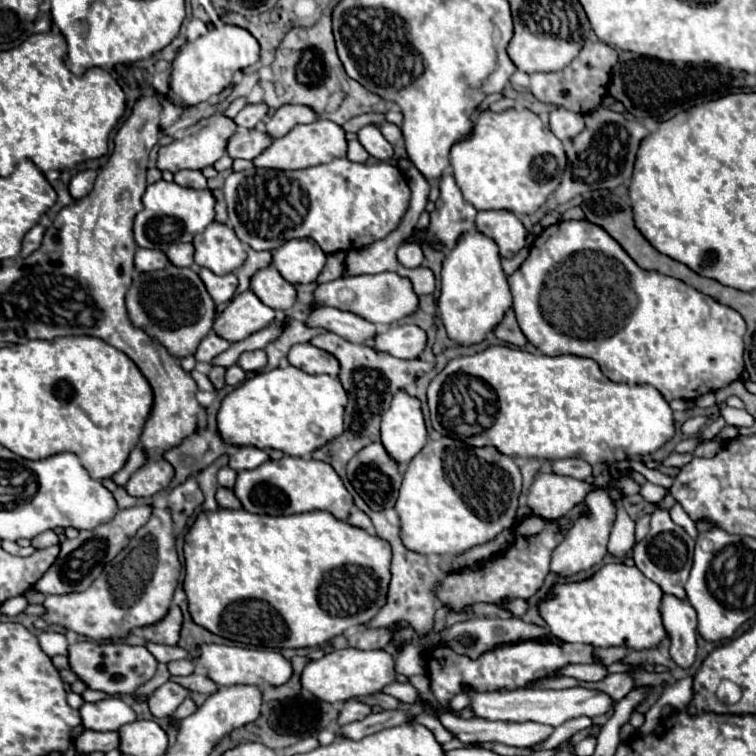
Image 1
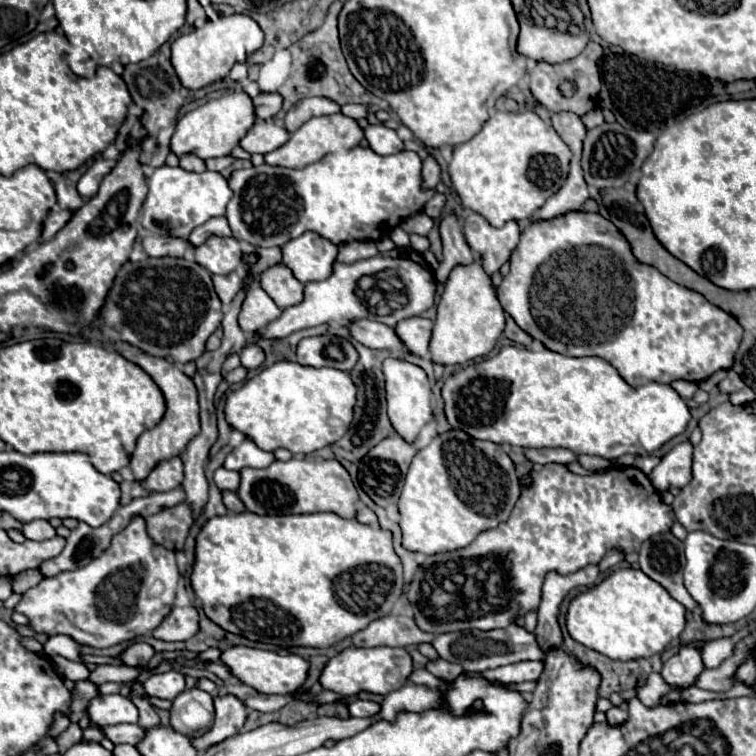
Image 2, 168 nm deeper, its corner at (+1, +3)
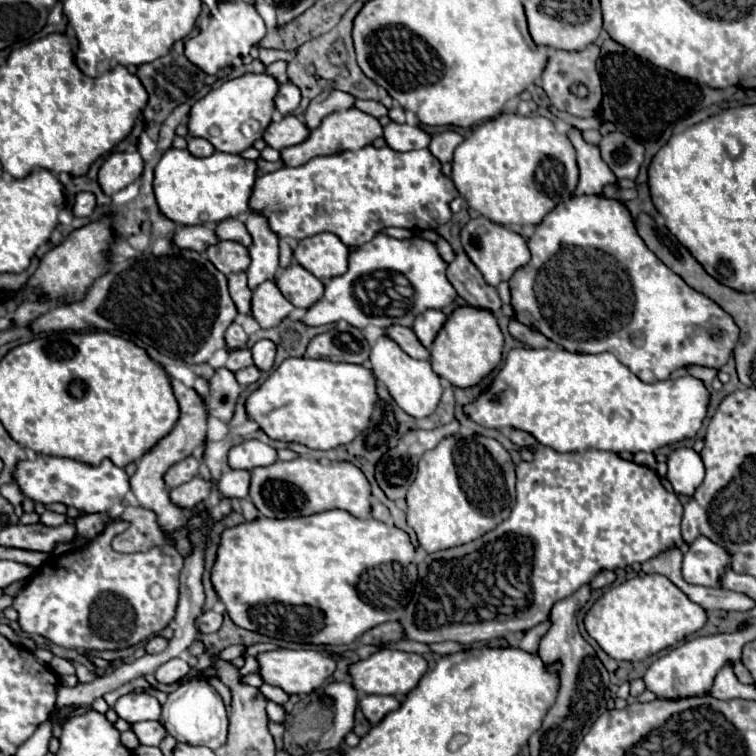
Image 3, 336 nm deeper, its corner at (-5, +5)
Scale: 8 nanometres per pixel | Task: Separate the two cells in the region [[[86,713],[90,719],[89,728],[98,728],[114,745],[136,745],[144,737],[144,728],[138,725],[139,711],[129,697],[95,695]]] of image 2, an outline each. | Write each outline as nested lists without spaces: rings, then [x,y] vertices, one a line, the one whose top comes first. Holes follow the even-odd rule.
[[[121,694],[95,695],[86,708],[90,721],[99,726],[138,723],[139,711],[129,697]]]
[[[90,721],[89,728],[98,728],[109,741],[116,744],[132,744],[136,745],[144,737],[144,728],[138,723],[135,724],[116,724],[108,726],[99,726]]]

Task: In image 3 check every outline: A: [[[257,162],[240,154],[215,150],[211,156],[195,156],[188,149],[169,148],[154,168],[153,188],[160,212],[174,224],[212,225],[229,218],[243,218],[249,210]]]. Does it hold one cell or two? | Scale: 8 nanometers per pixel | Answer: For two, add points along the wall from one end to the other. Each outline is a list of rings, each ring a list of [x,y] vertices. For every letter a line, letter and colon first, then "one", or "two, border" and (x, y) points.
A: one

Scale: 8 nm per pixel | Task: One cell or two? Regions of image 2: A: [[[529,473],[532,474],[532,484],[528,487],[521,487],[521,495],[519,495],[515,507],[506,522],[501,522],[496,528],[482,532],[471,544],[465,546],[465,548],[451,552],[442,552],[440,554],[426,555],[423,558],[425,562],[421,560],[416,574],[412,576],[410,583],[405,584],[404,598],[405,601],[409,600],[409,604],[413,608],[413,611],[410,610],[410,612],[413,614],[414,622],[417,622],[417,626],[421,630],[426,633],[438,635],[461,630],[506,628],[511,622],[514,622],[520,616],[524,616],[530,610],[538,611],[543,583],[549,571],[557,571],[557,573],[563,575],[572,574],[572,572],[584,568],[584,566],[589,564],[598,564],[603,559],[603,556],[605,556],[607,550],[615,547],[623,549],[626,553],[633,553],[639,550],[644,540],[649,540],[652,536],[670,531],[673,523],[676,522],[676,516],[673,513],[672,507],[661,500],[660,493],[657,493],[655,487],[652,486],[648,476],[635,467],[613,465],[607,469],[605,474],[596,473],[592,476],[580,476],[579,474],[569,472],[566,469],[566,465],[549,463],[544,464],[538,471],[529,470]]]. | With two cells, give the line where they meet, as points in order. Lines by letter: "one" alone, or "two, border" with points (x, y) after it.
A: one

